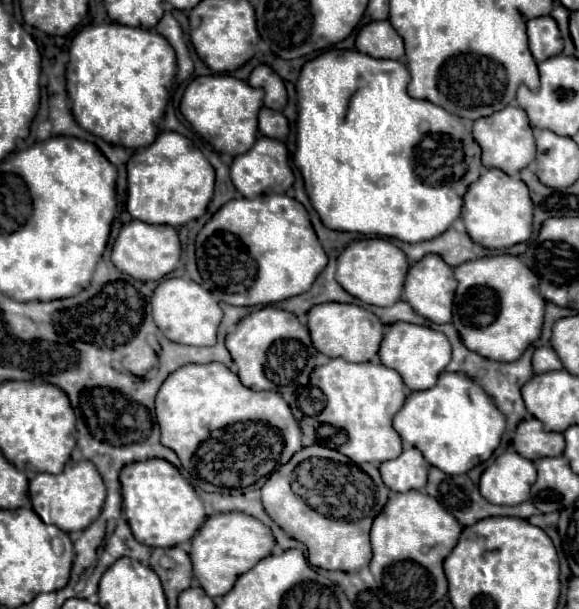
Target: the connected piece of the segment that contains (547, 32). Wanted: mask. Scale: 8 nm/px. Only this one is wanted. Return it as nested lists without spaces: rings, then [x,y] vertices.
[[[537,17],[527,21],[527,35],[529,35],[529,49],[537,63],[559,55],[563,51],[563,39],[553,17]]]

